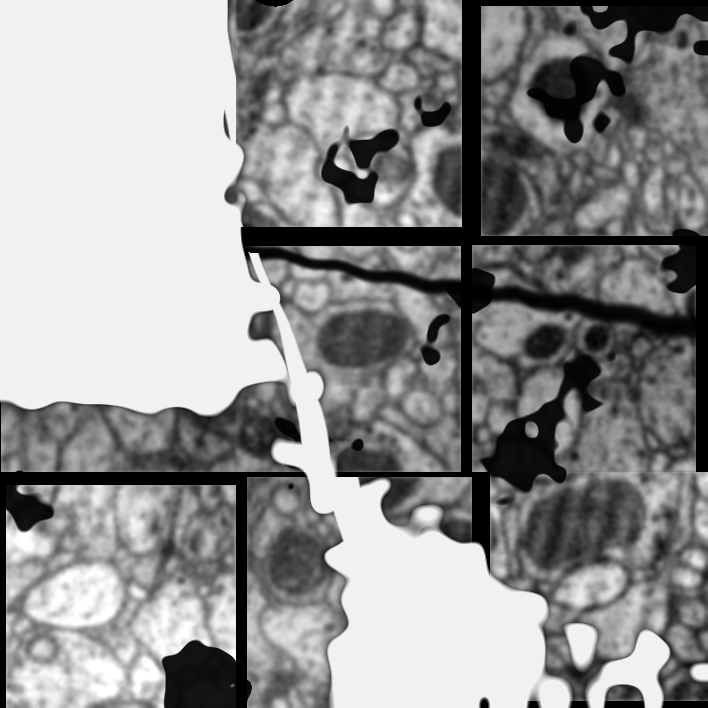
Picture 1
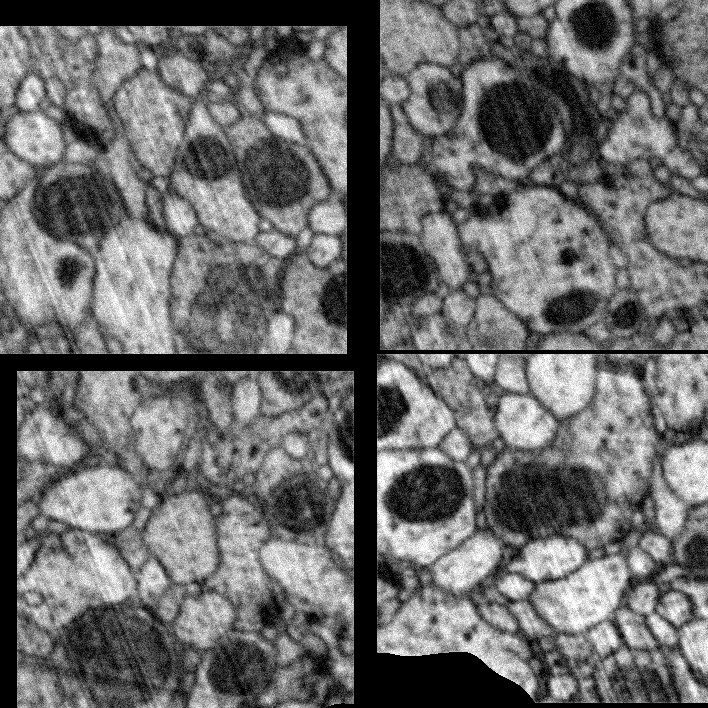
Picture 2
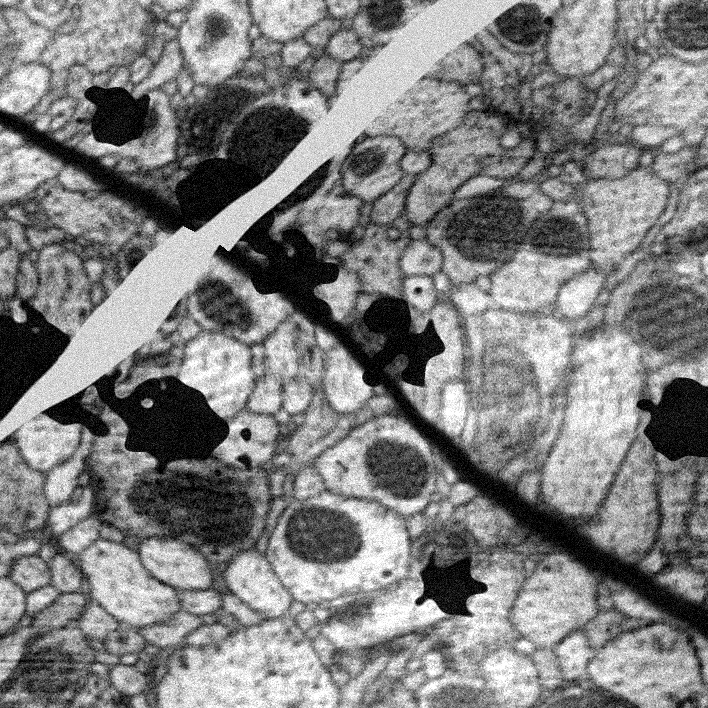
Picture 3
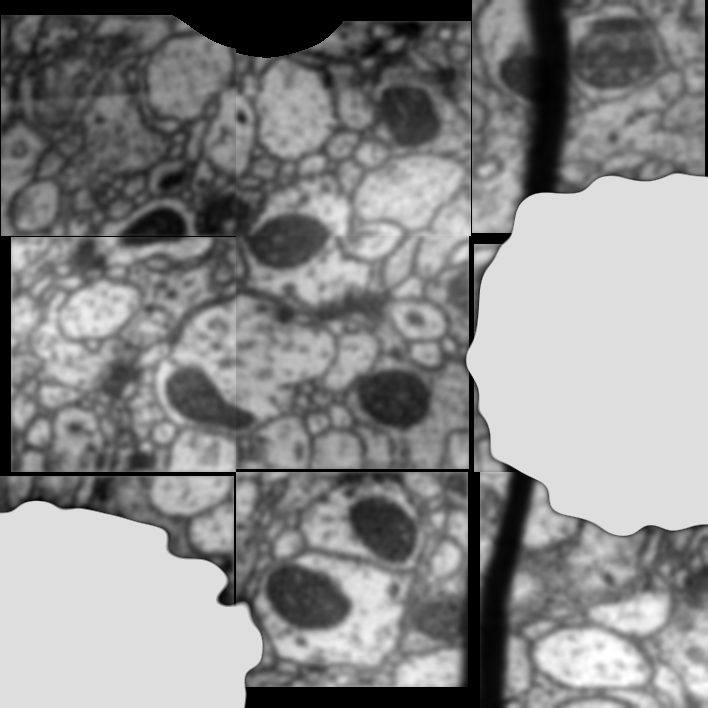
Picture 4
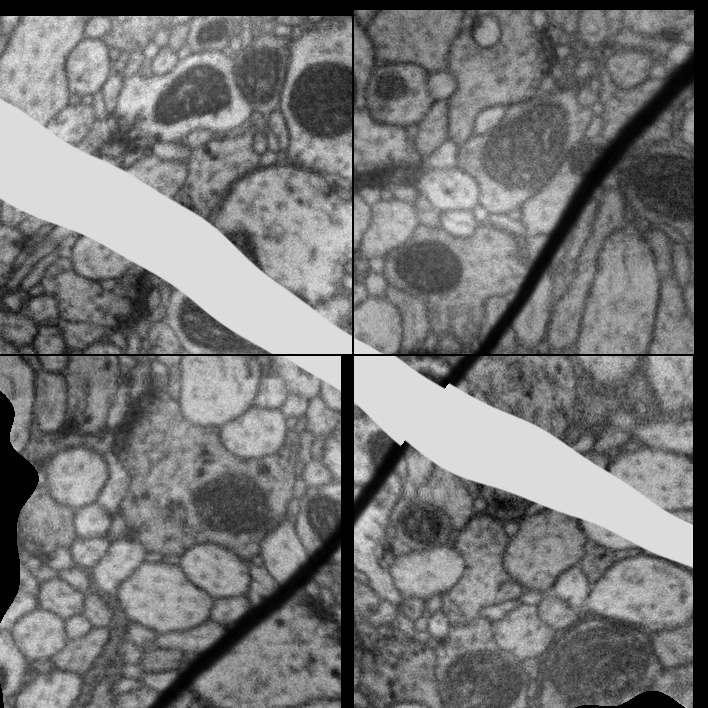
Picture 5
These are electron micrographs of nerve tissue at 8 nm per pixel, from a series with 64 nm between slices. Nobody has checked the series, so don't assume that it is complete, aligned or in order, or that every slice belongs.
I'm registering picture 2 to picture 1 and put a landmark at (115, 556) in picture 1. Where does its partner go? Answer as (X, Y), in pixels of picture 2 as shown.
(130, 467)

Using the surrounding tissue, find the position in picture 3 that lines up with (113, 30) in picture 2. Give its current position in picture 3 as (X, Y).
(688, 139)

